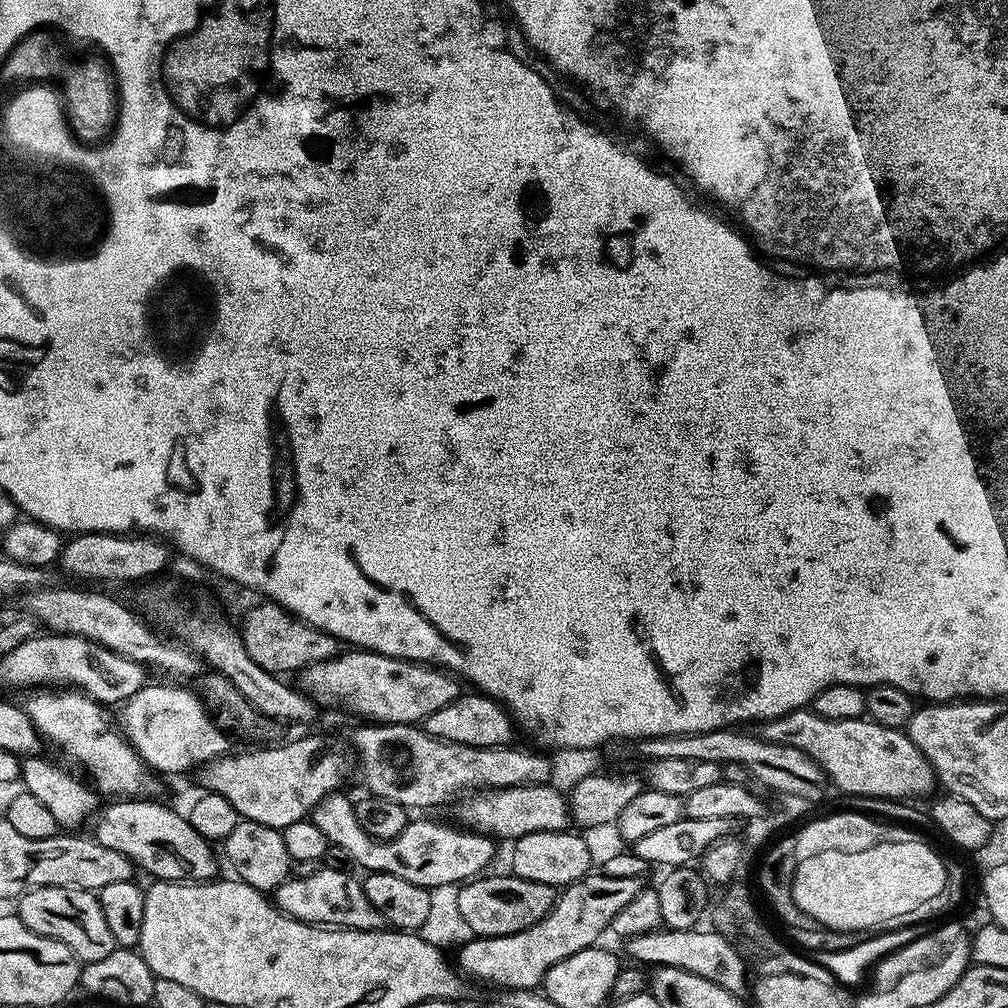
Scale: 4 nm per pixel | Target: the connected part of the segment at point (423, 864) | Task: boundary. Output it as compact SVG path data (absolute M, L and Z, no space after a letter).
M337 790L324 797L310 813L313 824L326 834L333 849L341 848L365 873L381 872L398 874L414 886L437 890L443 884L459 885L479 877L492 860L496 848L493 837L479 832L465 830L463 827L451 828L448 824L439 824L436 820L409 819L408 824L393 840L375 840L358 822L353 801Z

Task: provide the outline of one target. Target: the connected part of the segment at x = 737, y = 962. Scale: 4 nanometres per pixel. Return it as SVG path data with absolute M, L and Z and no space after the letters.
M674 928L671 930L653 930L648 932L648 940L639 940L635 935L628 940L632 945L632 950L627 954L631 956L634 952L640 952L641 965L655 966L657 964L669 964L675 968L684 968L687 972L698 974L715 984L721 984L726 990L740 994L744 988L747 989L750 980L744 977L746 965L742 957L718 934L715 930L700 932L691 928Z

